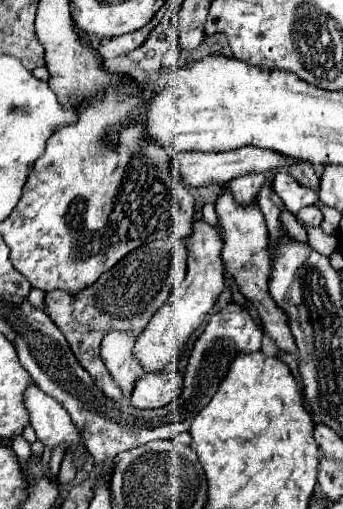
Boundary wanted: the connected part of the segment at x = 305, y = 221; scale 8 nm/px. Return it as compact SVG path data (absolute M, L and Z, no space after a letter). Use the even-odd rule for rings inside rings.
M310 205L310 207L304 207L300 213L298 213L298 221L302 225L320 225L322 221L322 213L316 205Z

